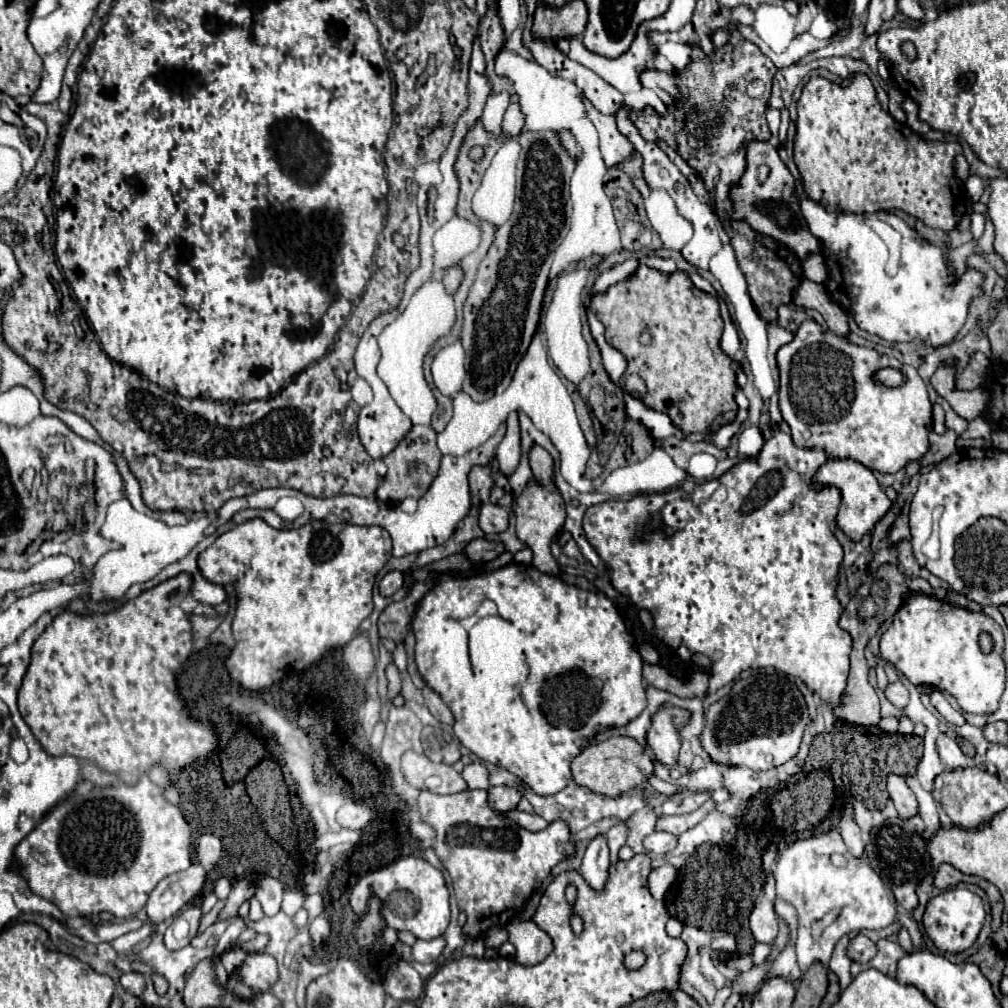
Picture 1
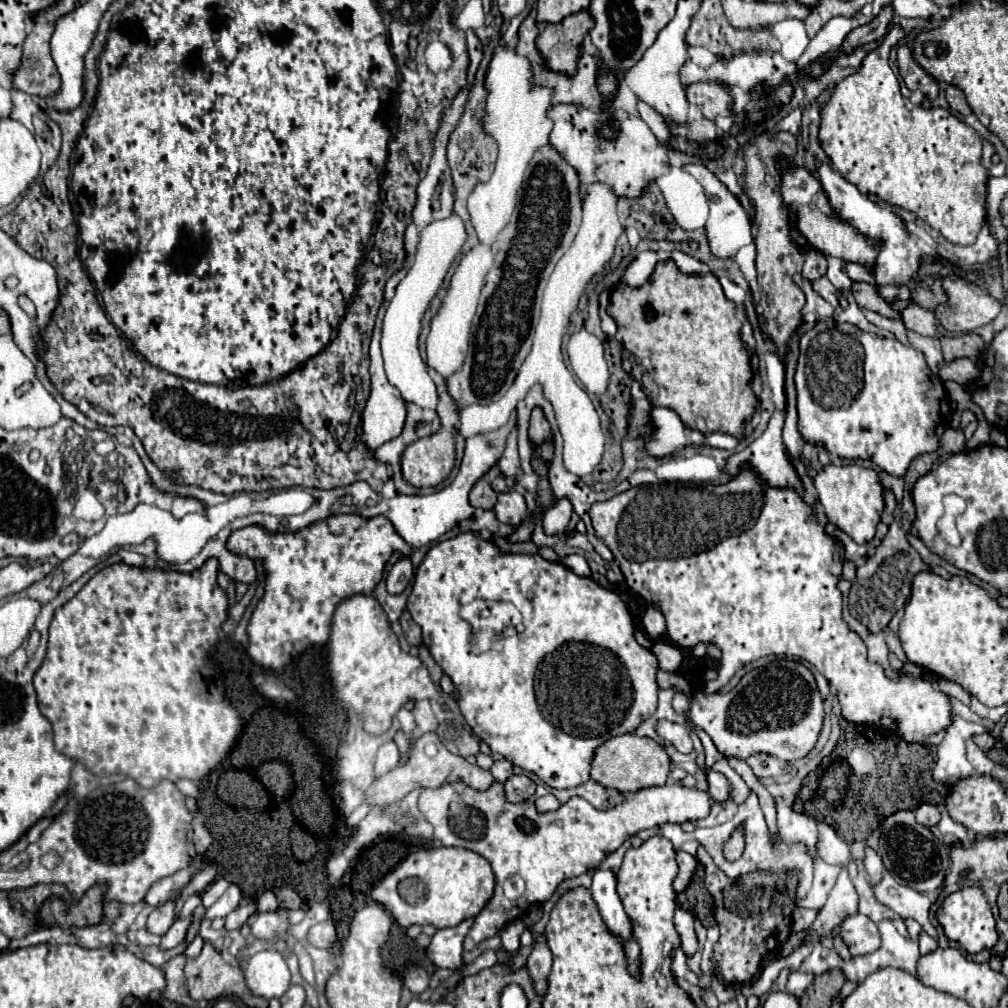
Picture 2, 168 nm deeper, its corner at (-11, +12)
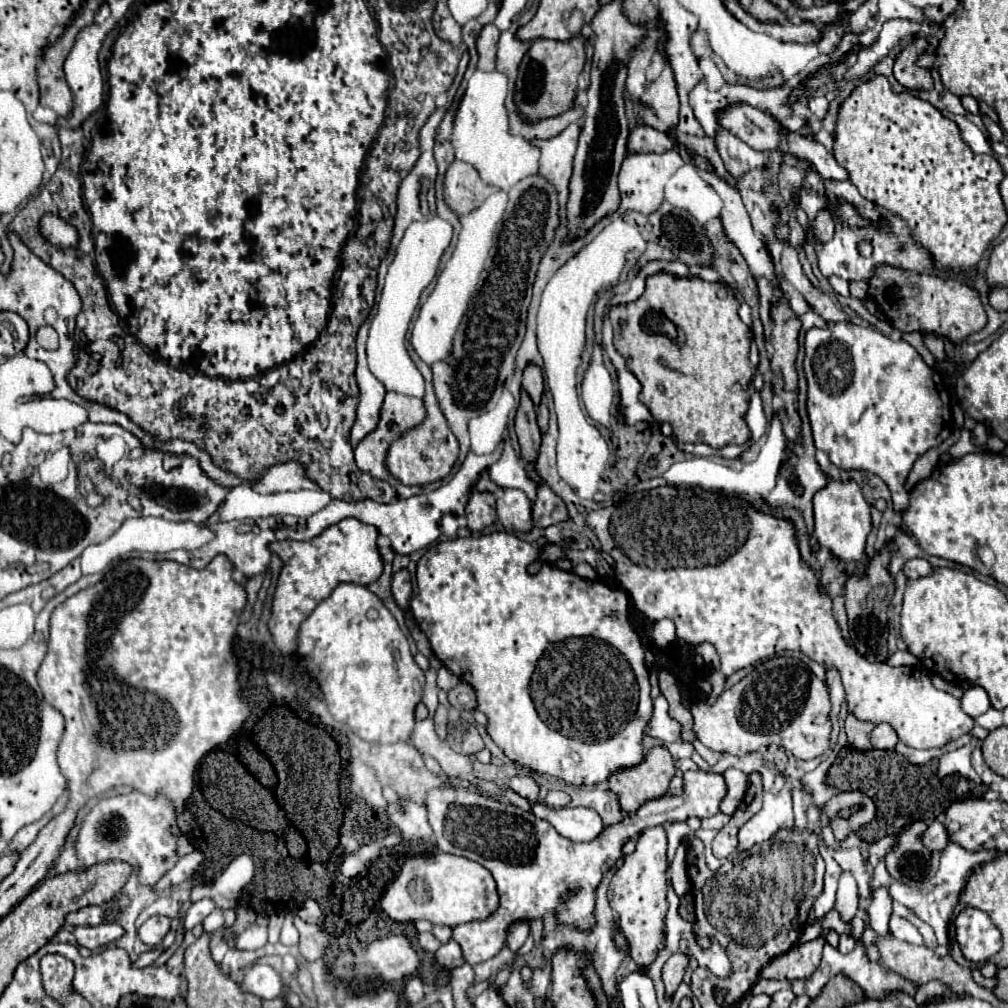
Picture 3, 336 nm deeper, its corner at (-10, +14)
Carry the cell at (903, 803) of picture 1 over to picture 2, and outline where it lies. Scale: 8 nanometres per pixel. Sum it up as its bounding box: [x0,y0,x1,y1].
[914,802,940,826]

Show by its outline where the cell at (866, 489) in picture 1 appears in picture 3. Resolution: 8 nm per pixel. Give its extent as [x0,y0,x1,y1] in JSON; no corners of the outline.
[813,480,871,562]

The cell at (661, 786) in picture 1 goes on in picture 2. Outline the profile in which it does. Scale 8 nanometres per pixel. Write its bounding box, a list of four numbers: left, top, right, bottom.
[704,768,730,802]

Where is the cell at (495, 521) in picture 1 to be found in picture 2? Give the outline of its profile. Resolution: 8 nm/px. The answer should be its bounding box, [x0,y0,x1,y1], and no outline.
[494,490,526,526]

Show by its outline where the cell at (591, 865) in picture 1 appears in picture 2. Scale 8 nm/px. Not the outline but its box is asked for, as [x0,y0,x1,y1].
[590,868,640,974]

